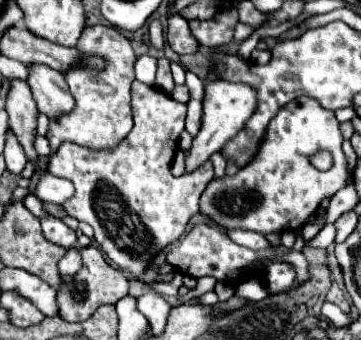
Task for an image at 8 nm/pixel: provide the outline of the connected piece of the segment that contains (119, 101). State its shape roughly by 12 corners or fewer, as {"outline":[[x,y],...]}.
{"outline":[[85,27],[75,49],[103,69],[63,71],[75,109],[49,121],[49,157],[61,143],[115,149],[133,129],[131,41]]}

